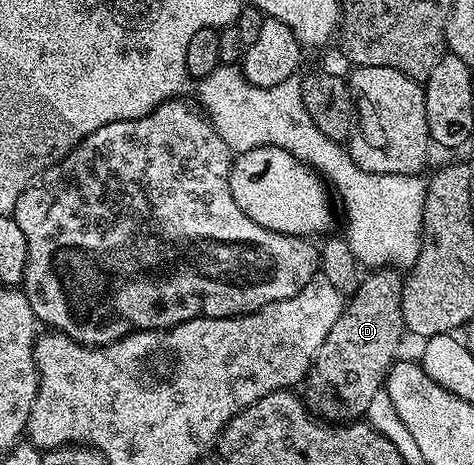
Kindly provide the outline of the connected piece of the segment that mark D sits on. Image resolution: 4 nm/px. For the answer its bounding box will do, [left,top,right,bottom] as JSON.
[304,268,404,424]

